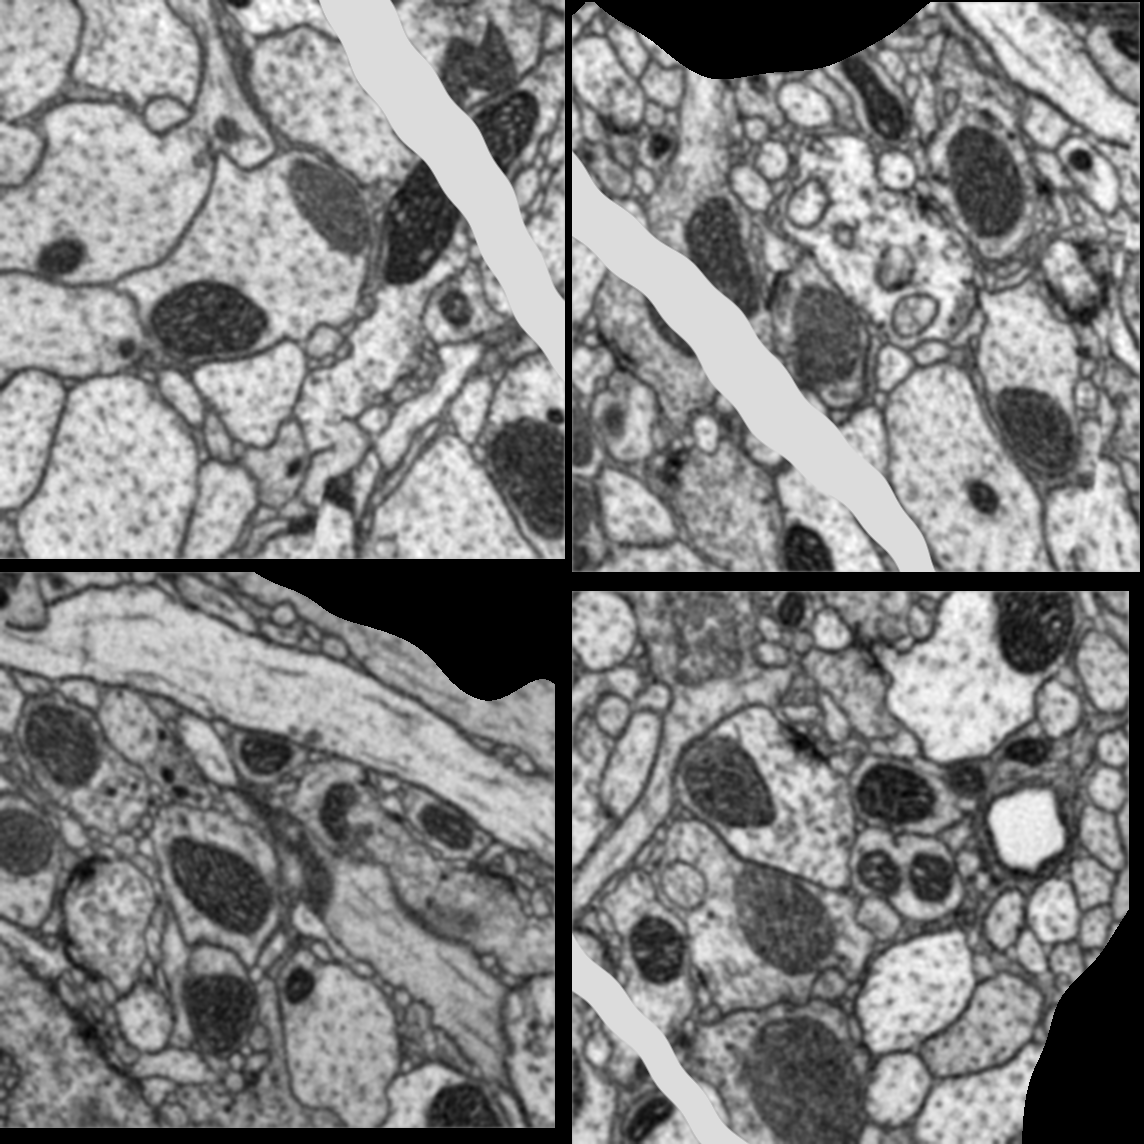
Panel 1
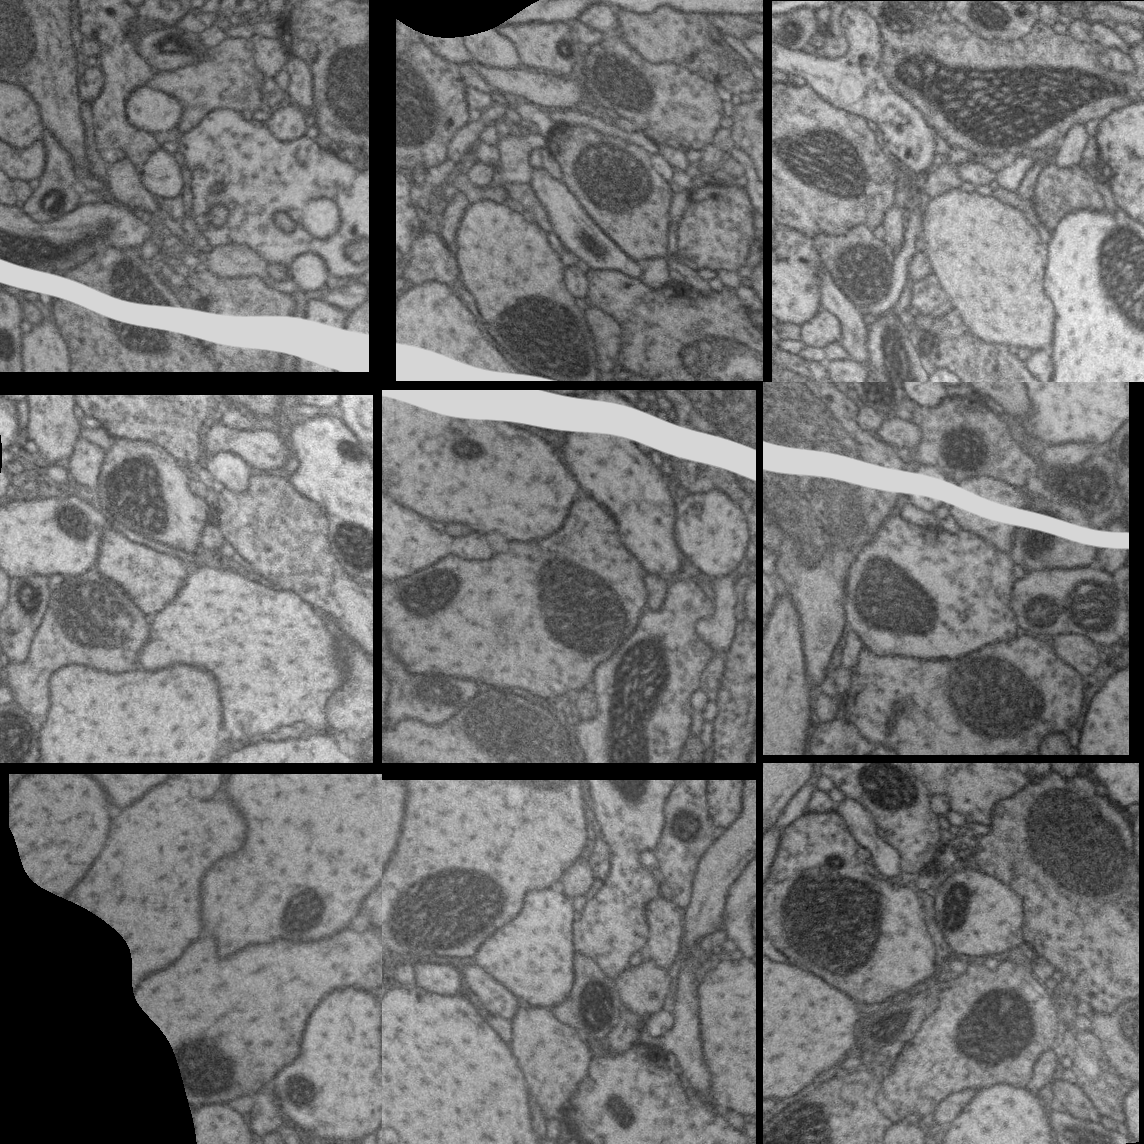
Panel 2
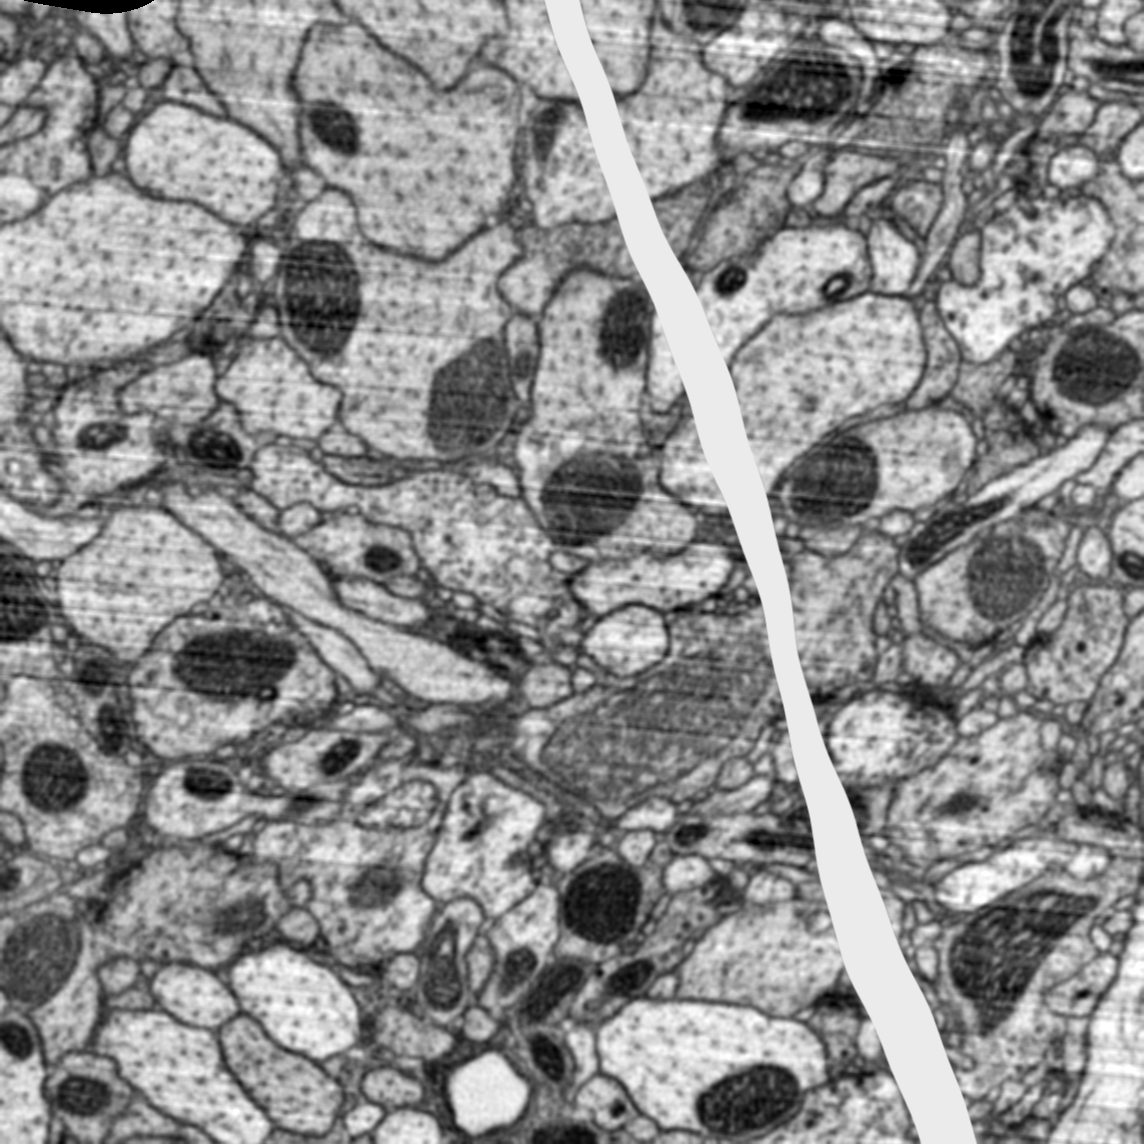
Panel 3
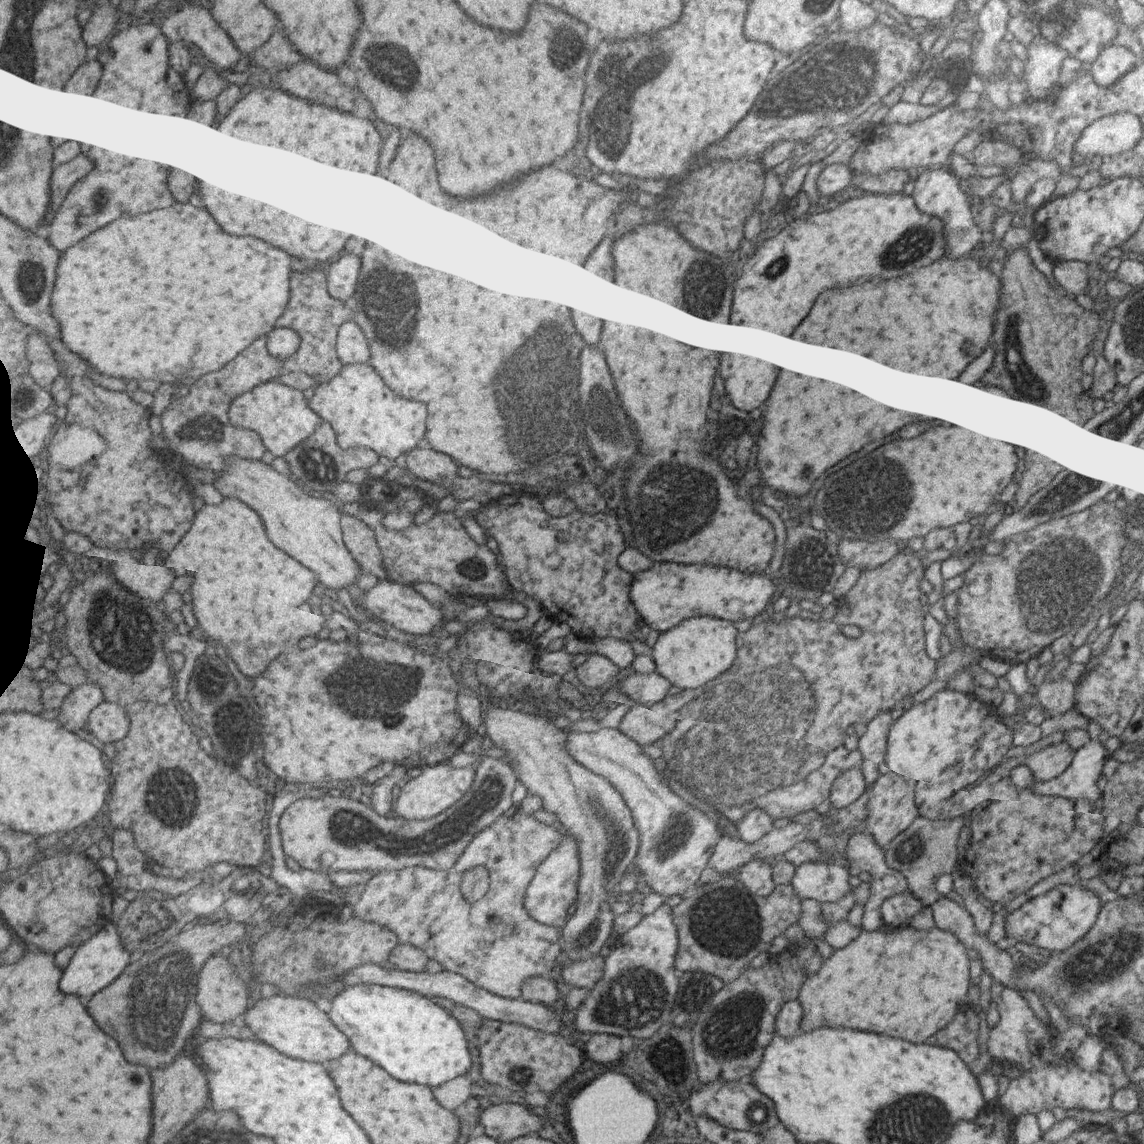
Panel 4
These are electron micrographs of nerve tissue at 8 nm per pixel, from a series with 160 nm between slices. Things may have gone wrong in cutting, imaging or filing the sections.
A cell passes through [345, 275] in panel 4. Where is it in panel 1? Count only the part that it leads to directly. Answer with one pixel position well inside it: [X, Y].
[180, 391]

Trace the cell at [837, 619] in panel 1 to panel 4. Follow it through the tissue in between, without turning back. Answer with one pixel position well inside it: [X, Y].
[813, 881]

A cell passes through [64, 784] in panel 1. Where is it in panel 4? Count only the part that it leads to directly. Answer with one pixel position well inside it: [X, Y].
[1131, 667]

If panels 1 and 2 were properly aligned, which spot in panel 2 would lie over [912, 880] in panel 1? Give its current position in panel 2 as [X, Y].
[1090, 611]

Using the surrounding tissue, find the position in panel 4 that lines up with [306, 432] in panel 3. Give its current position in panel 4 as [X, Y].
[388, 448]

